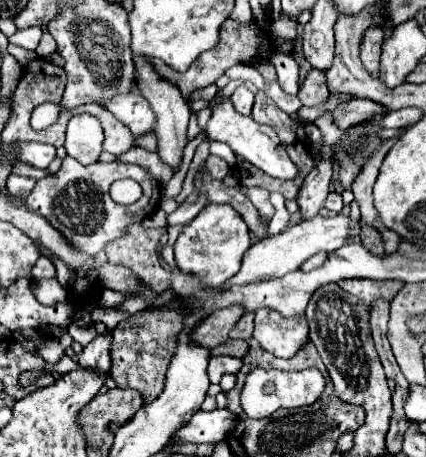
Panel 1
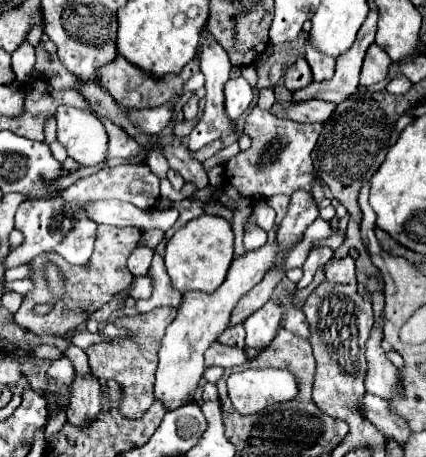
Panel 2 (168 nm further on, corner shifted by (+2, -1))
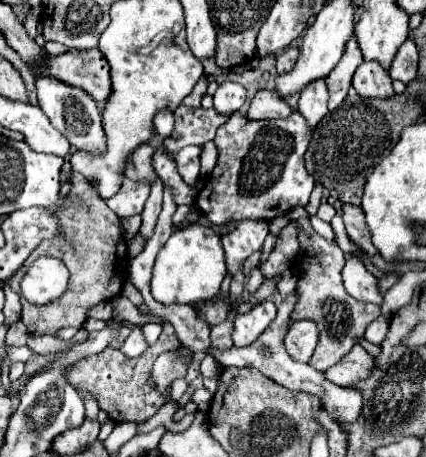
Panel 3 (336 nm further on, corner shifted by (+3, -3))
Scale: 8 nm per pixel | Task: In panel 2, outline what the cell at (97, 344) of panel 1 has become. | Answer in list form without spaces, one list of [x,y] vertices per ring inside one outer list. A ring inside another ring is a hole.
[[[75,378],[73,382],[73,396],[67,406],[67,422],[71,426],[85,426],[101,412],[101,384],[97,378]]]

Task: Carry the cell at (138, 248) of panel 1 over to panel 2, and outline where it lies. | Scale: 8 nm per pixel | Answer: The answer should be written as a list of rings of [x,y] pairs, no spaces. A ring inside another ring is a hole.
[[[99,226],[97,228],[97,240],[95,240],[95,250],[93,256],[89,258],[87,266],[75,266],[65,260],[61,260],[57,254],[51,256],[55,264],[65,274],[65,296],[55,304],[55,308],[47,316],[39,316],[31,308],[31,294],[23,296],[21,308],[15,312],[15,324],[19,328],[25,328],[37,336],[65,336],[79,326],[87,322],[87,318],[99,310],[103,304],[107,304],[115,294],[121,294],[129,288],[131,284],[131,272],[127,270],[127,258],[135,250],[137,242],[141,238],[141,230],[137,228],[115,228],[115,226]]]

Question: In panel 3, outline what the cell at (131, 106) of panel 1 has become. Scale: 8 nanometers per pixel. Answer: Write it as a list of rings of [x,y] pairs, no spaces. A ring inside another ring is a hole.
[[[162,108],[162,110],[154,116],[154,130],[156,130],[162,138],[166,138],[166,136],[170,136],[172,128],[174,128],[174,114],[172,114],[168,108]]]

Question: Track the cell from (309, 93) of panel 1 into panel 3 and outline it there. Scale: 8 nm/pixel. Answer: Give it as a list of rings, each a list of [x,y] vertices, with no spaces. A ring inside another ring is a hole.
[[[288,48],[280,58],[276,58],[278,60],[278,64],[276,64],[278,74],[282,76],[284,72],[290,72],[296,64],[296,58],[298,58],[298,48]]]

